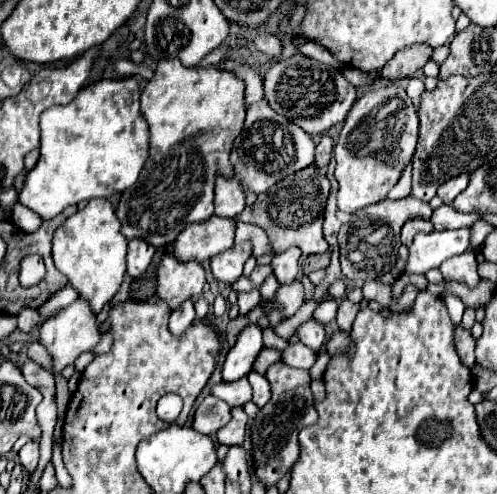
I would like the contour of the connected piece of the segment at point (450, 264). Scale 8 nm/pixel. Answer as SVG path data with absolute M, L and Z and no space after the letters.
M466 250L464 254L458 254L446 262L442 262L440 266L440 272L444 276L444 280L454 280L454 282L462 282L470 288L478 286L480 282L480 276L476 272L476 256L472 250Z

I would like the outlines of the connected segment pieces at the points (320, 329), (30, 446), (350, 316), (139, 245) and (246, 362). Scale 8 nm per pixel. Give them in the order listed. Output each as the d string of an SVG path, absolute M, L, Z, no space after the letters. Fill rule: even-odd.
M310 318L308 322L304 322L304 324L296 330L296 334L298 334L300 342L306 344L308 348L312 348L314 352L318 352L320 346L324 344L324 326L322 326L318 320L314 320L314 318Z
M38 440L26 442L22 446L22 450L18 452L18 456L20 456L20 464L32 474L36 470L36 466L38 466L38 458L40 458L40 454L38 454Z
M342 300L340 302L340 306L338 306L338 326L340 326L340 330L350 332L352 322L354 322L358 310L360 310L360 306L350 302L350 300Z
M130 240L126 256L126 274L130 278L138 278L148 268L152 256L154 256L154 246L146 244L144 240Z
M248 324L240 336L238 342L234 344L234 348L228 352L226 360L224 360L224 370L222 370L222 378L226 382L244 378L252 366L256 356L260 354L260 350L264 348L262 344L262 328L258 324Z

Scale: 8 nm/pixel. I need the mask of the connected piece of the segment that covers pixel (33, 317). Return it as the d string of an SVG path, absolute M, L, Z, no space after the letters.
M24 308L24 310L18 314L18 330L22 330L22 332L30 332L38 322L40 322L40 316L38 316L38 312L32 310L32 308Z

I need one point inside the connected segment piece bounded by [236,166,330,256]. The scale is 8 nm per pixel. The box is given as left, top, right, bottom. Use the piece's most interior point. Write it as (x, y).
(291, 214)

